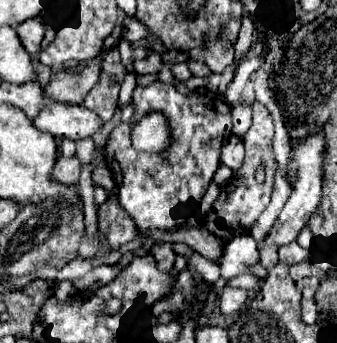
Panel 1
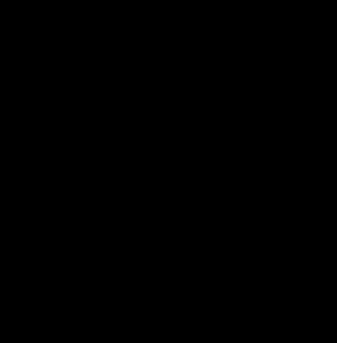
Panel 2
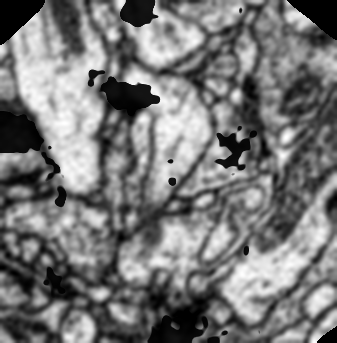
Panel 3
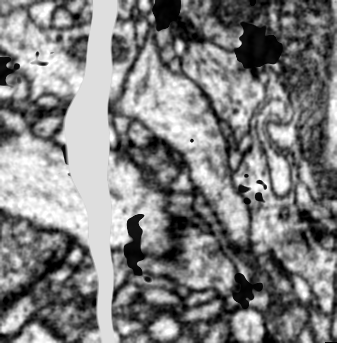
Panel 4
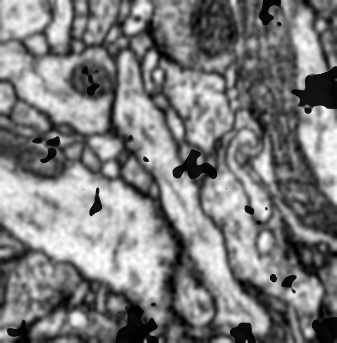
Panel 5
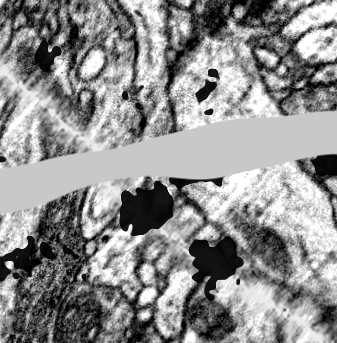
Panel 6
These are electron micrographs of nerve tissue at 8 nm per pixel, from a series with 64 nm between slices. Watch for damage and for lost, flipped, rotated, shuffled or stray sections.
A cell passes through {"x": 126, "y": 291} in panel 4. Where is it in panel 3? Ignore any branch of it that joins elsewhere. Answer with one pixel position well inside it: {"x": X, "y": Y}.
{"x": 30, "y": 247}

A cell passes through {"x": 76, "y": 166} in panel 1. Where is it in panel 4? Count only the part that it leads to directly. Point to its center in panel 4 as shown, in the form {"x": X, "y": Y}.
{"x": 46, "y": 126}

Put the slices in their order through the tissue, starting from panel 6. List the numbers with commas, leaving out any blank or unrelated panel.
6, 5, 4, 3, 1

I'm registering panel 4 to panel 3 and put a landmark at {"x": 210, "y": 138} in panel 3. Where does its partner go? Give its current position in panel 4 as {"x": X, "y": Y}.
{"x": 207, "y": 97}

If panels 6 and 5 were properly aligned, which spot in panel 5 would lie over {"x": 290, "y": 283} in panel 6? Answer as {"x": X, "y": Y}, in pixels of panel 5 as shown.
{"x": 16, "y": 144}

